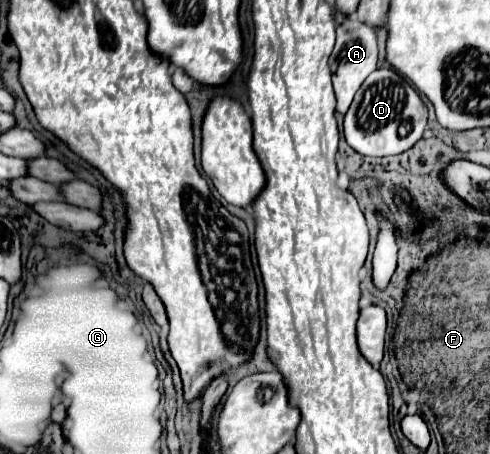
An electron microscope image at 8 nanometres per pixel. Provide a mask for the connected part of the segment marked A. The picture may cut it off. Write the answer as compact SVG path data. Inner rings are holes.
M349 17L341 25L337 25L337 43L335 43L335 49L329 57L329 67L331 67L331 73L333 73L333 89L335 89L335 95L337 95L337 111L341 115L345 115L345 111L349 109L349 105L351 105L357 89L361 87L361 83L367 79L369 73L373 73L377 69L377 39L375 39L373 27L369 27L367 23L361 23L355 17Z

